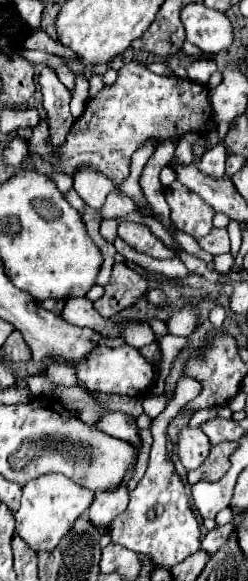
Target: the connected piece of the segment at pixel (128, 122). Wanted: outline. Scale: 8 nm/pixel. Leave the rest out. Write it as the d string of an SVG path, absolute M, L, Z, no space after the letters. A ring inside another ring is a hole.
M129 62L119 70L113 86L103 86L103 90L85 102L83 114L73 122L63 144L53 146L49 142L47 120L39 122L29 138L29 156L23 160L21 170L33 170L31 154L39 154L59 174L75 176L79 168L93 166L113 182L123 182L129 176L133 154L147 142L177 142L187 134L199 134L199 140L193 144L193 156L201 158L209 146L209 120L213 120L213 108L207 86L187 78L157 76L145 70L143 64Z

